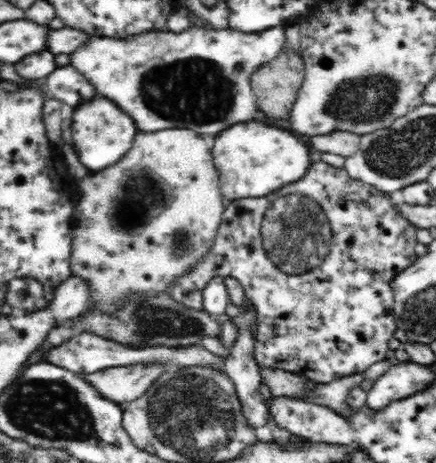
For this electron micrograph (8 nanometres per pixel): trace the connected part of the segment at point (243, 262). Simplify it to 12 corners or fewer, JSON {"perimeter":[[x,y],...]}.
{"perimeter":[[318,159],[227,203],[165,293],[215,276],[254,357],[319,385],[385,360],[415,231]]}

